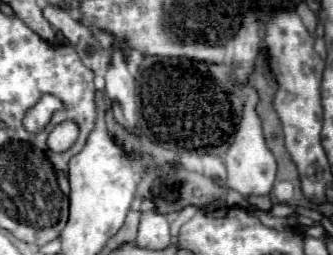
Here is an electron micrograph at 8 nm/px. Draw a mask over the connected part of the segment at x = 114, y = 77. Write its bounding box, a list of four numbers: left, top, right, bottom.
[105,49,137,131]

